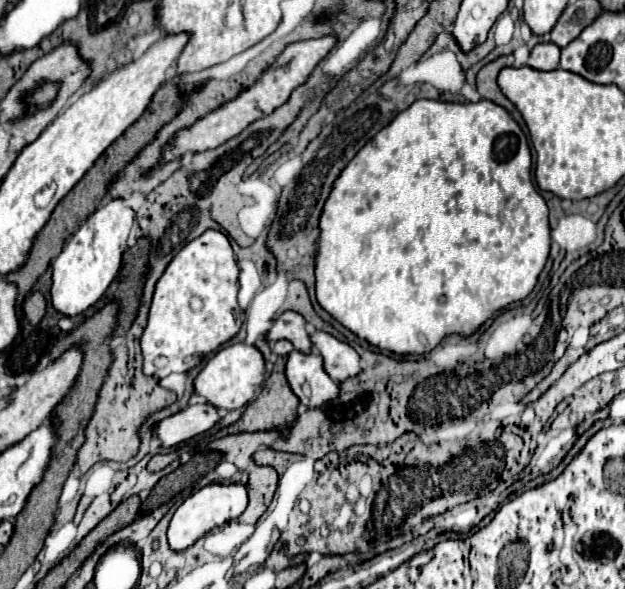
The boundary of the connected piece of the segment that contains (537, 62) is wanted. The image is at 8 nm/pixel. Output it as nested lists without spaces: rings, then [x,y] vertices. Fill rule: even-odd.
[[[538,43],[528,59],[528,67],[538,71],[554,71],[558,69],[560,49],[554,43]]]

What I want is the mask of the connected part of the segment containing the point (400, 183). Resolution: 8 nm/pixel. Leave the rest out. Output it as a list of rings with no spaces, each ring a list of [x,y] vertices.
[[[418,99],[414,101],[408,109],[404,109],[388,127],[384,127],[372,141],[368,141],[368,145],[364,145],[364,149],[360,149],[360,153],[346,165],[346,169],[342,171],[340,175],[340,181],[336,181],[326,205],[324,205],[324,213],[322,213],[322,219],[320,219],[320,239],[318,239],[318,259],[316,259],[316,297],[318,297],[318,303],[336,319],[340,321],[346,329],[350,329],[354,335],[358,335],[360,339],[366,339],[370,345],[382,349],[382,351],[390,351],[394,355],[424,355],[424,353],[430,353],[440,341],[444,341],[448,335],[462,335],[462,337],[468,337],[472,333],[476,333],[496,311],[508,307],[510,303],[516,303],[516,301],[524,301],[532,289],[536,287],[538,283],[538,277],[546,265],[546,259],[548,259],[548,253],[550,253],[550,225],[548,225],[548,205],[546,201],[542,199],[542,195],[534,189],[534,183],[532,183],[532,155],[530,155],[530,147],[528,147],[528,141],[526,141],[526,135],[522,133],[520,125],[510,117],[510,113],[492,103],[492,101],[478,101],[478,103],[444,103],[444,101],[430,101],[430,99]]]

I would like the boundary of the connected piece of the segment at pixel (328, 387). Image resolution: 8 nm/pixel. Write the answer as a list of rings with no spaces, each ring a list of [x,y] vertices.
[[[316,349],[308,355],[292,351],[286,363],[286,377],[300,403],[308,409],[322,407],[340,393],[340,385],[328,377],[324,361]]]

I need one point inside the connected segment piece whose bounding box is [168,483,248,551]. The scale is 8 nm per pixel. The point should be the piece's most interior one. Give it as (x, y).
(214, 505)

